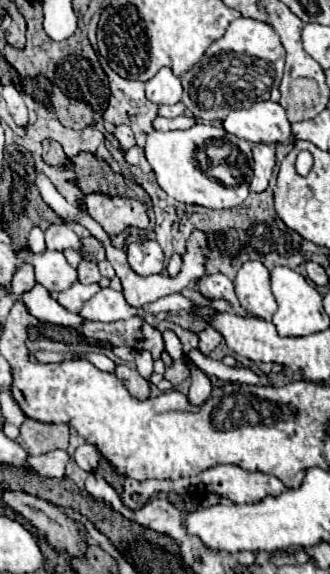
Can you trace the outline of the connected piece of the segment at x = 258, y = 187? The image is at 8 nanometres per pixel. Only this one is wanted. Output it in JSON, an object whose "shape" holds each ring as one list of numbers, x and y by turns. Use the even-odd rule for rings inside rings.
{"shape":[[256,144,252,148,254,152,254,178,250,182,252,192,264,192,268,188,270,176,274,172,276,164,276,154,270,144]]}

